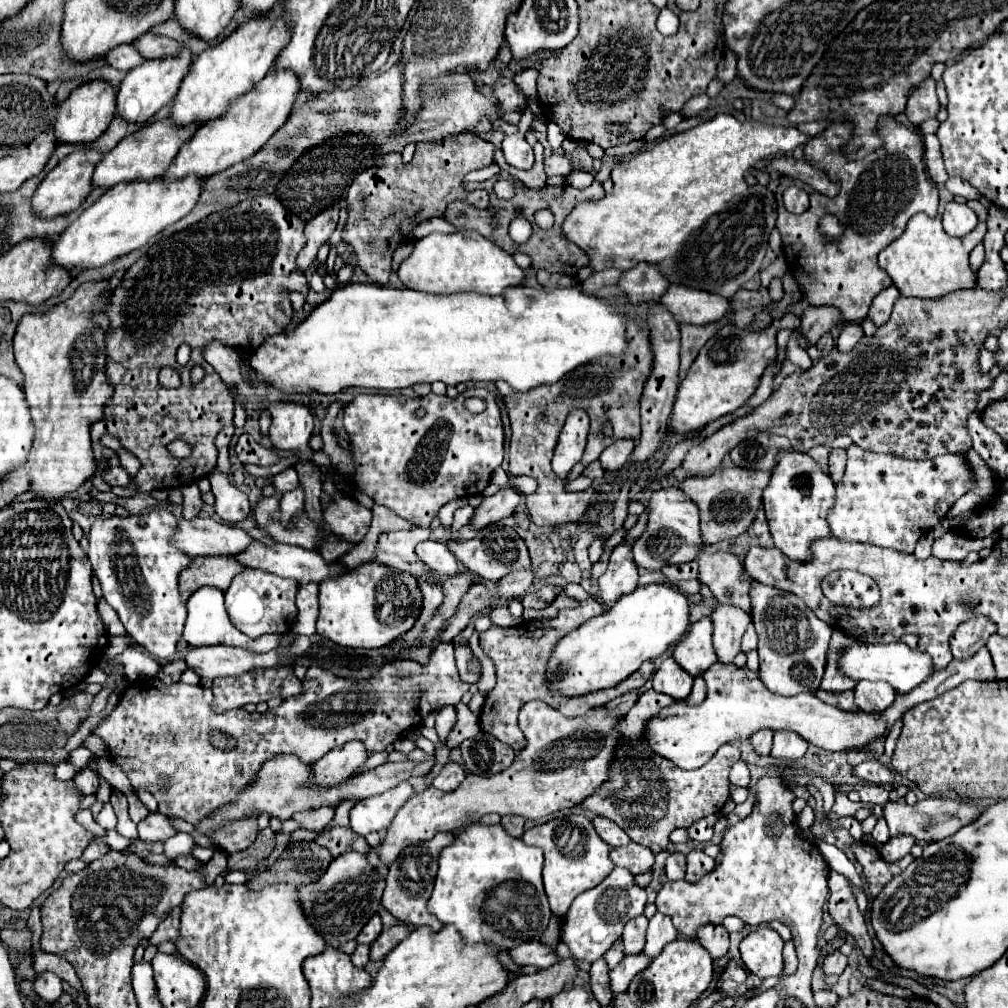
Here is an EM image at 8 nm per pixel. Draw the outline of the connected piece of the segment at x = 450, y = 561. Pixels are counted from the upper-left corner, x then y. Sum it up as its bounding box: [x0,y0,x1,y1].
[416,540,462,576]

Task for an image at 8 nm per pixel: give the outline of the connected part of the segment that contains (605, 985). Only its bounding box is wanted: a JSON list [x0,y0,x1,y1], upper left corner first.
[590,958,612,1006]

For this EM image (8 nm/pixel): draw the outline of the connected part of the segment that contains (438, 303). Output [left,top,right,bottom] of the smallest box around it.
[250,284,626,394]

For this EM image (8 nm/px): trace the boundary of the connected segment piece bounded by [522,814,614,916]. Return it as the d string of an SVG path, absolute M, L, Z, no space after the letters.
M572 814L534 826L524 832L522 840L528 846L540 846L544 850L544 890L554 916L564 916L578 894L594 888L614 870L614 862L608 856L610 846L596 834L594 824L584 814Z

